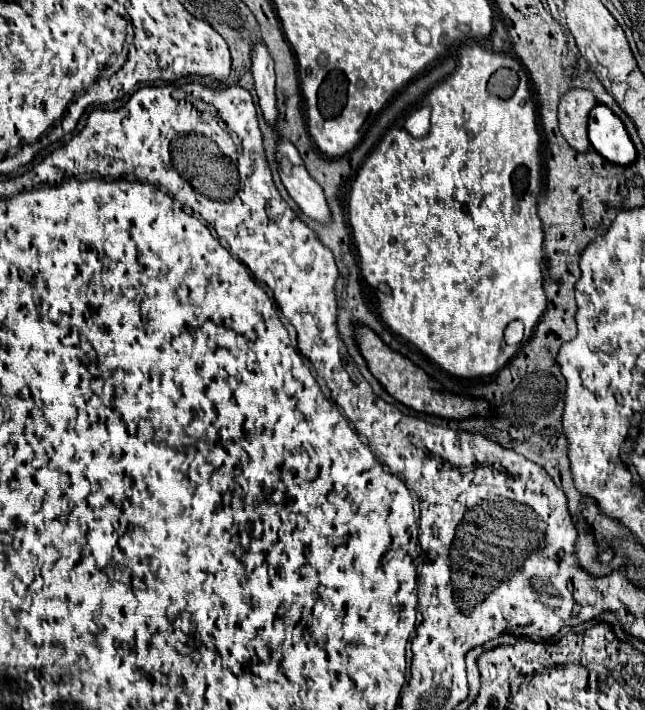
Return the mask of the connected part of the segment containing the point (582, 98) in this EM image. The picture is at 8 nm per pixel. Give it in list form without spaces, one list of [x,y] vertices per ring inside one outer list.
[[[570,88],[558,104],[558,122],[560,132],[566,142],[578,150],[586,152],[590,148],[588,140],[588,114],[596,106],[596,98],[590,90]]]

